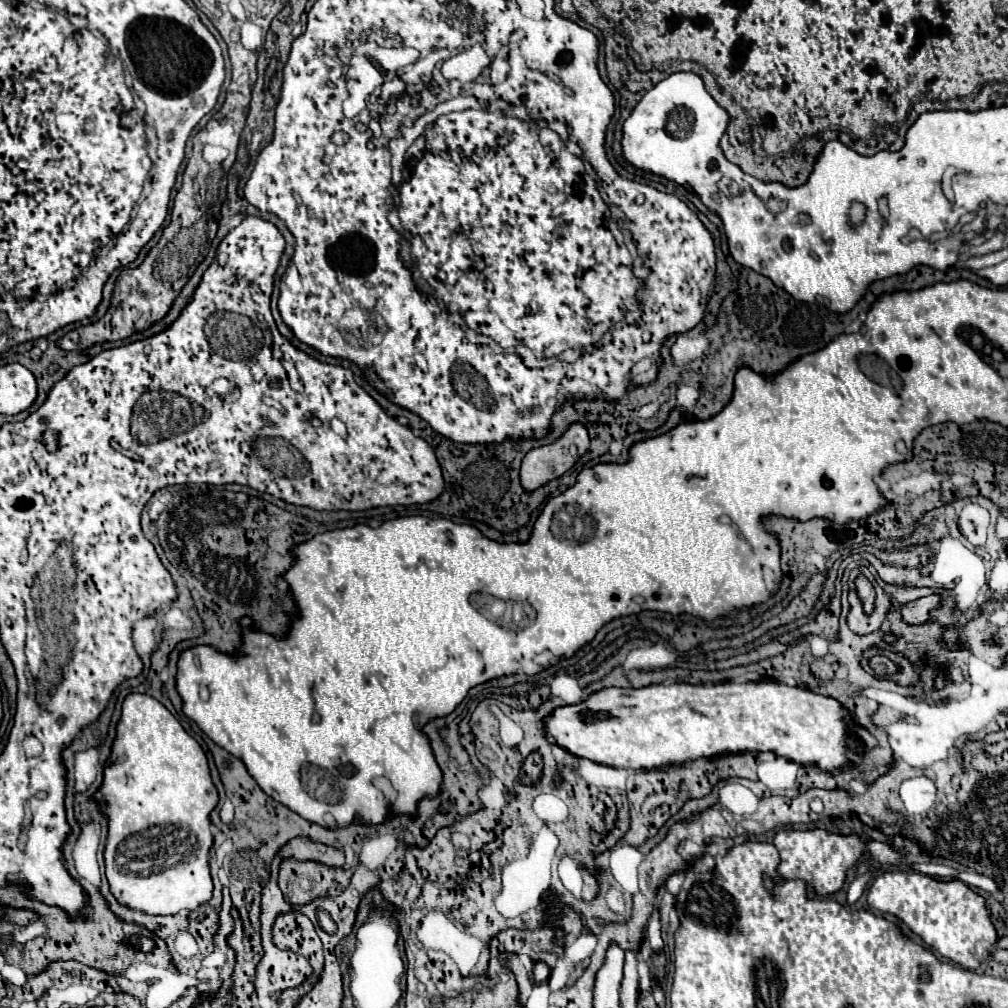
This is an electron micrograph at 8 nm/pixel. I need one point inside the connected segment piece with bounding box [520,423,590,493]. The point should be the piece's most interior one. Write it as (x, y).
(540, 466)

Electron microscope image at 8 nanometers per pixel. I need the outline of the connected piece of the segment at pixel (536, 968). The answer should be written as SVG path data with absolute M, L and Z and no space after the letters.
M534 963L530 969L530 977L536 985L544 985L548 979L548 967L544 963Z

